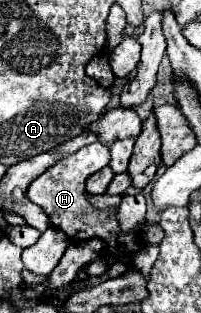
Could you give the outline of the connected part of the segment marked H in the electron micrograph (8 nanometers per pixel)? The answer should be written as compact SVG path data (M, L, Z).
M89 144L89 146L83 146L81 150L77 150L75 154L55 162L49 170L45 170L45 174L41 174L39 178L35 178L31 184L29 184L29 190L27 190L27 196L31 202L39 204L51 224L55 228L59 228L61 232L65 232L69 238L77 238L77 240L89 240L89 238L101 238L107 242L107 250L105 254L109 256L123 256L123 254L131 254L131 252L137 252L139 246L141 246L141 232L129 232L127 236L121 234L119 230L119 224L117 224L117 218L115 218L115 212L117 210L97 210L93 208L87 200L85 200L85 178L101 168L105 168L109 164L109 146L105 144Z

